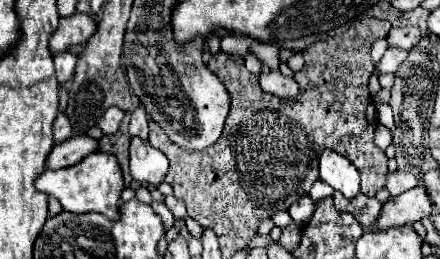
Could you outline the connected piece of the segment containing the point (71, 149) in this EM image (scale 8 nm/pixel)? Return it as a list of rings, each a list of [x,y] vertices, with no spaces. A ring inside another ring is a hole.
[[[75,136],[69,138],[61,144],[55,144],[49,158],[45,160],[45,168],[49,170],[57,170],[57,168],[67,168],[73,166],[77,162],[81,162],[87,154],[91,154],[93,150],[97,150],[99,142],[89,138],[89,136]]]

